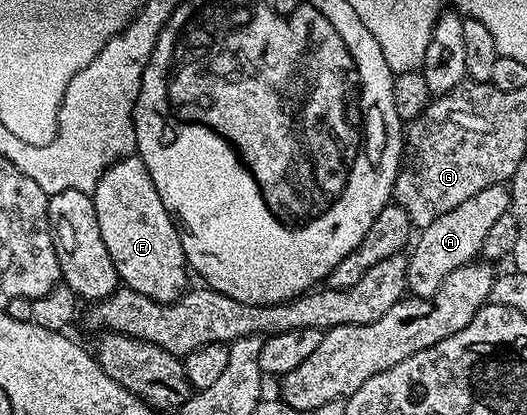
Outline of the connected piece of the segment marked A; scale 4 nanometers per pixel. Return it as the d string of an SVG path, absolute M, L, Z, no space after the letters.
M495 183L482 189L482 193L474 193L474 197L462 201L462 205L450 209L450 213L442 213L438 221L430 221L430 225L426 225L415 236L410 247L408 291L413 296L429 299L440 283L454 273L454 269L473 262L480 255L482 245L498 217L509 214L511 202L511 190L505 184Z

